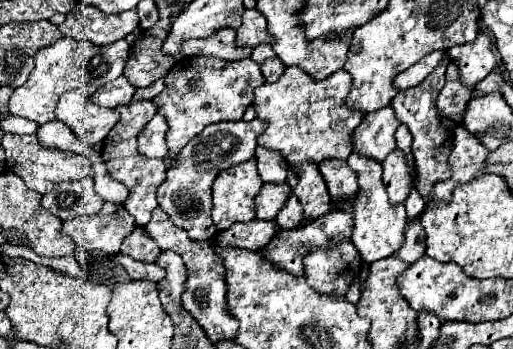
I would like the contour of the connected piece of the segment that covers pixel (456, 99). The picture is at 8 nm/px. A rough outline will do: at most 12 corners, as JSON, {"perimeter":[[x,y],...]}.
{"perimeter":[[449,62],[437,112],[459,124],[473,92]]}

